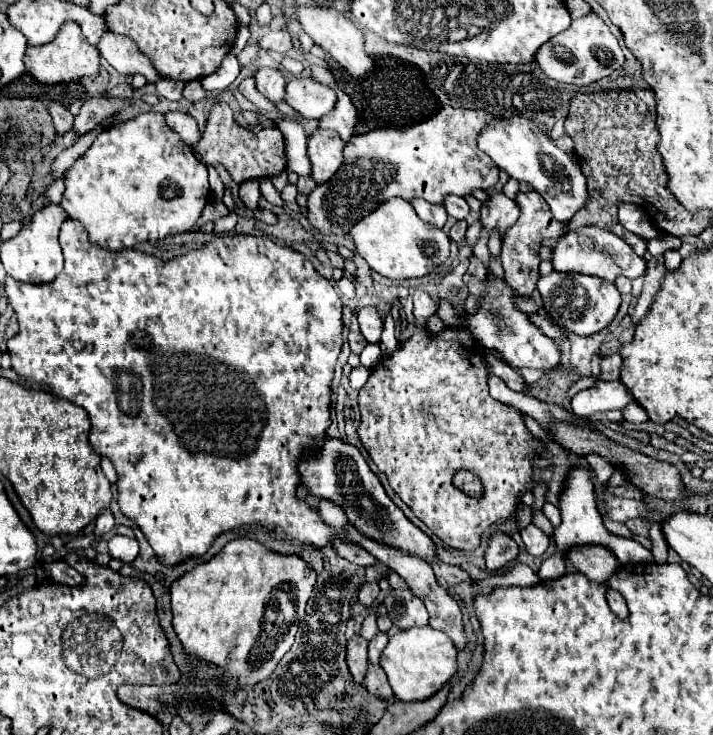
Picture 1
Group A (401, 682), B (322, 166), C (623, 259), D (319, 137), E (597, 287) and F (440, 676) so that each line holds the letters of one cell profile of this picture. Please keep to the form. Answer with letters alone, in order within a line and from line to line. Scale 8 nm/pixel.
A F
B D
C
E

